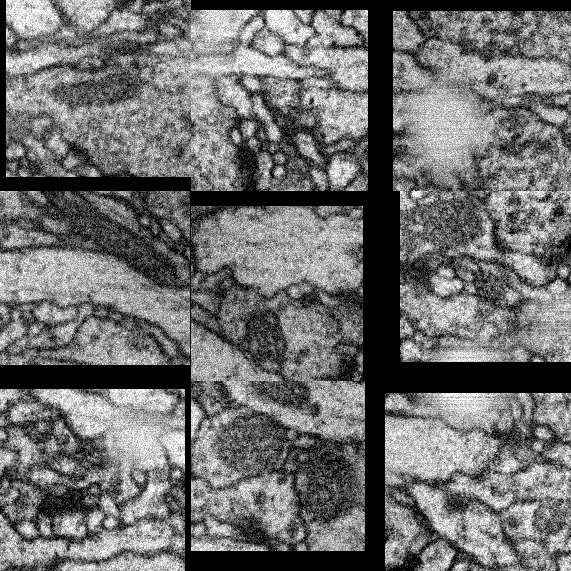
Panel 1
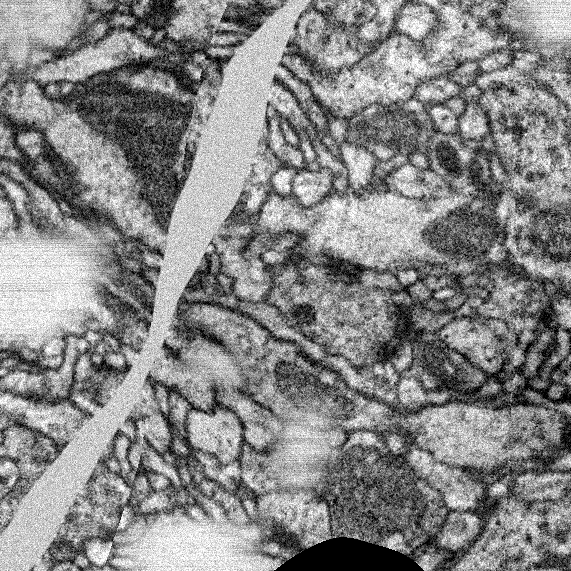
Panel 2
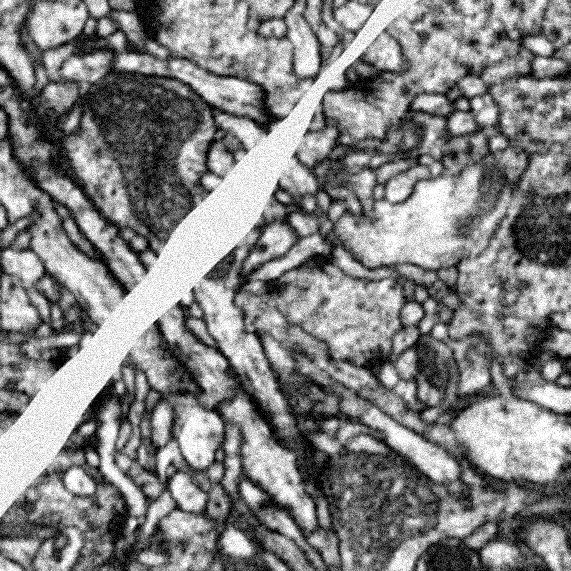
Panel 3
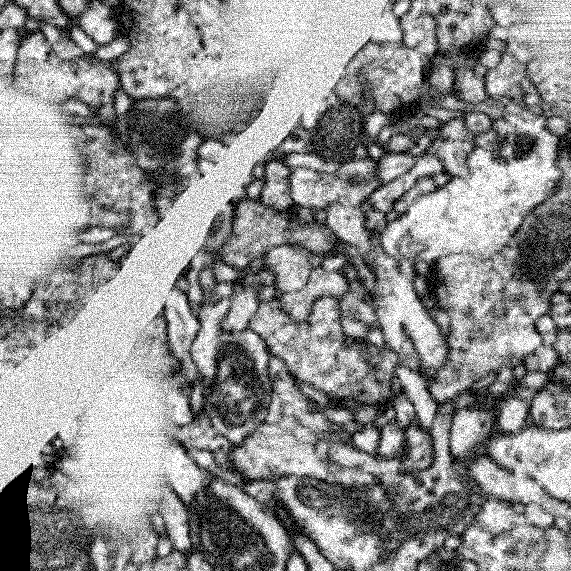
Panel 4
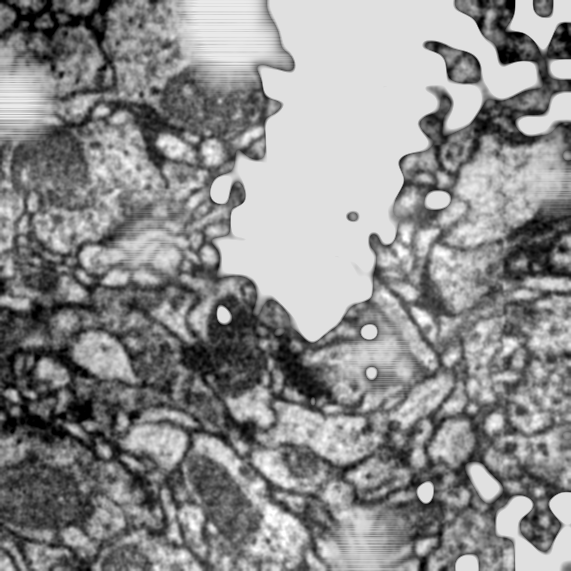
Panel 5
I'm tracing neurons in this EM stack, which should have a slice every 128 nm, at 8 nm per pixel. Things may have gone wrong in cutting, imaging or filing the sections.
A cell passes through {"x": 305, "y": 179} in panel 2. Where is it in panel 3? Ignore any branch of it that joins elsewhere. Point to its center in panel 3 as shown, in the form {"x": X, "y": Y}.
{"x": 275, "y": 243}

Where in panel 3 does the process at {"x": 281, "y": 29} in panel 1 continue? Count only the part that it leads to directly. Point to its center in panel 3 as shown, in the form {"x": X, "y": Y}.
{"x": 271, "y": 1}

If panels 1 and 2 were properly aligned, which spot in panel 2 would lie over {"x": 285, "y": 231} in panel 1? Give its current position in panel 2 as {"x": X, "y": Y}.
{"x": 326, "y": 208}

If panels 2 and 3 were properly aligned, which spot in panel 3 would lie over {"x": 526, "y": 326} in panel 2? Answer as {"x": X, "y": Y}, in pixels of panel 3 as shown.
{"x": 517, "y": 322}

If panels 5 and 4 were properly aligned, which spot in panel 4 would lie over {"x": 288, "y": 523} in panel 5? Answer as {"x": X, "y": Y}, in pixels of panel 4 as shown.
{"x": 288, "y": 554}

